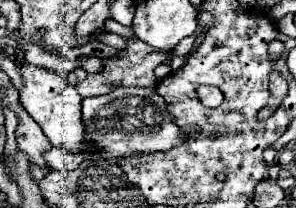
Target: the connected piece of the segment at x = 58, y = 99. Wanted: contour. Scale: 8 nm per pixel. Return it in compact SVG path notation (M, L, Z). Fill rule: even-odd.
M22 64L20 72L22 72L22 80L24 80L24 86L20 90L20 102L26 108L26 112L36 120L36 124L42 128L42 132L48 136L48 140L54 146L62 146L74 154L88 156L86 148L92 144L84 136L84 126L80 120L82 96L76 92L76 88L70 86L64 76L50 72L46 68Z

